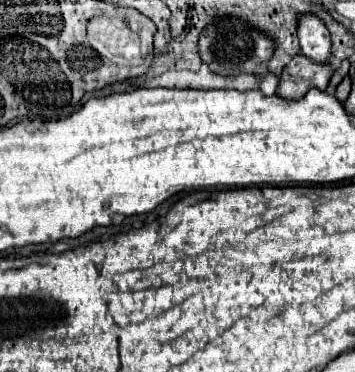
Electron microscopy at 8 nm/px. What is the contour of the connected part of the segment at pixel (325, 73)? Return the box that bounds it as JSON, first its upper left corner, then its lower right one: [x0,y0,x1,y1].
[276,55,332,99]

